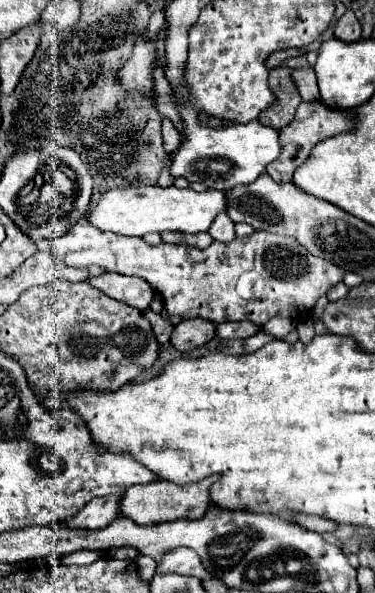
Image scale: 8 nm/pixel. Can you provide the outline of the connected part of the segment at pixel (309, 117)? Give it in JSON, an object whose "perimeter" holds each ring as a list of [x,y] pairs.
{"perimeter":[[[312,101],[312,103],[300,103],[298,109],[296,109],[296,115],[292,119],[290,125],[286,125],[284,129],[278,131],[278,137],[280,137],[280,155],[278,155],[278,161],[272,161],[268,167],[266,167],[266,173],[278,181],[278,183],[288,183],[292,181],[292,175],[296,171],[296,167],[300,167],[308,157],[310,157],[310,151],[312,147],[326,139],[326,137],[332,137],[332,135],[338,135],[342,131],[348,131],[352,129],[354,121],[352,121],[352,115],[350,111],[346,109],[330,109],[326,103],[322,101]]]}

